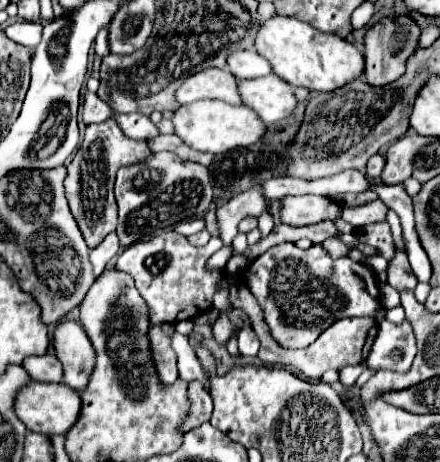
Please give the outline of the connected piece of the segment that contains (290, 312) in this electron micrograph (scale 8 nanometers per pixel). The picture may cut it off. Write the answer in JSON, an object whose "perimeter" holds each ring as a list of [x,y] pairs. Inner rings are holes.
{"perimeter":[[[293,243],[275,245],[249,265],[249,269],[243,273],[243,283],[249,283],[249,289],[261,303],[273,339],[287,349],[299,349],[311,345],[327,327],[331,327],[335,321],[343,317],[377,319],[377,311],[381,309],[381,291],[375,273],[365,263],[351,261],[349,257],[331,259],[321,249],[321,245],[311,245],[305,251],[301,251]]]}

